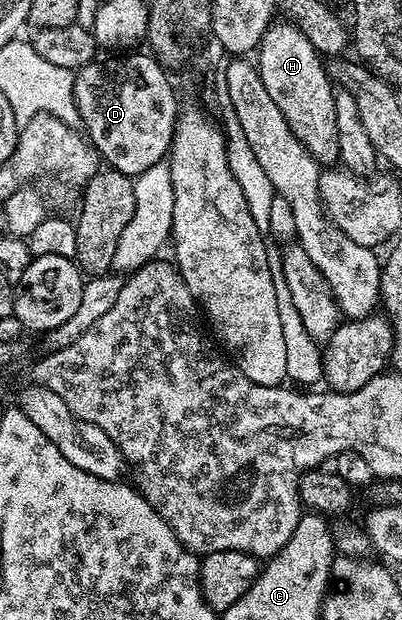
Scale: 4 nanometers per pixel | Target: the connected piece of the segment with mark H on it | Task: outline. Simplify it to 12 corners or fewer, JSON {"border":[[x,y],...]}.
{"border":[[270,24],[255,64],[287,127],[338,164],[335,86],[317,48]]}

